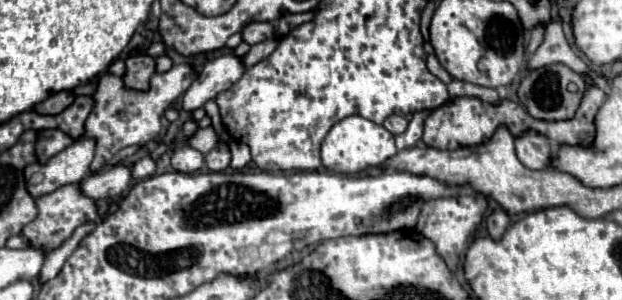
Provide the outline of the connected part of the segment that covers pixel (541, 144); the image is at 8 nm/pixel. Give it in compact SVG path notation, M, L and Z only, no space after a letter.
M524 131L516 137L516 155L528 169L544 169L550 165L550 143L538 131Z

